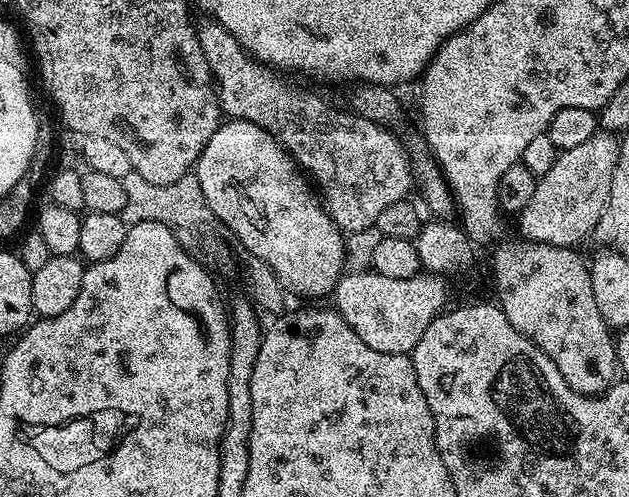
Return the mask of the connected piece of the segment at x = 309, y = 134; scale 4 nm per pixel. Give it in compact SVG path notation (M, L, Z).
M202 20L197 28L223 115L243 118L267 130L312 179L339 230L350 235L371 229L388 204L409 195L416 174L410 171L410 158L392 129L349 109L337 110L316 91L289 82L294 80L257 62L219 22Z

